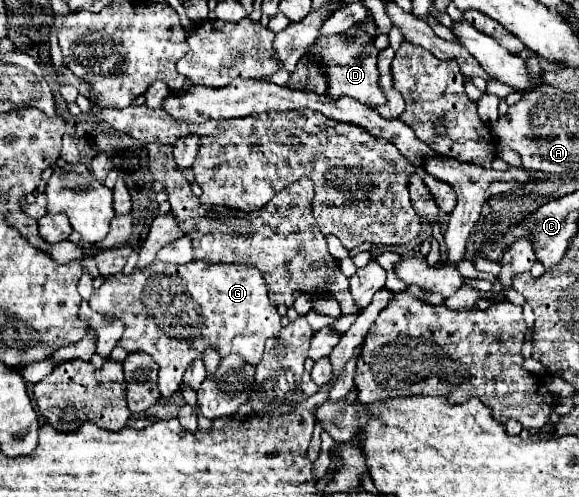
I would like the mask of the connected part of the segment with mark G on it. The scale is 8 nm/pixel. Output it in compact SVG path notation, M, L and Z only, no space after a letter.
M194 260L188 264L164 264L152 262L146 268L134 268L130 274L114 274L104 280L104 284L92 292L90 308L104 314L108 320L120 318L126 322L124 338L120 346L128 352L148 352L156 358L160 366L158 388L162 398L170 398L180 390L182 376L194 360L202 358L206 346L214 344L220 356L240 354L248 364L258 364L264 354L264 344L268 338L276 338L280 326L280 314L276 306L268 300L268 288L258 268L250 264L208 264Z

